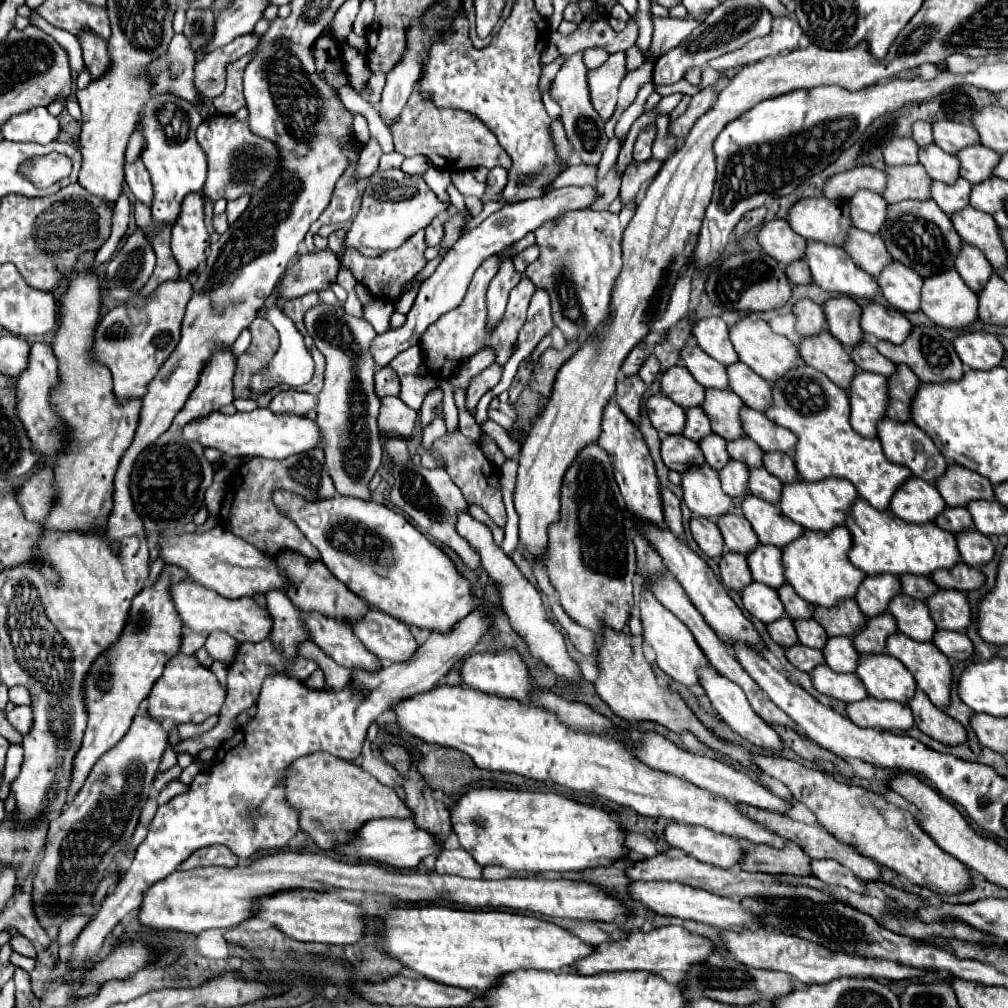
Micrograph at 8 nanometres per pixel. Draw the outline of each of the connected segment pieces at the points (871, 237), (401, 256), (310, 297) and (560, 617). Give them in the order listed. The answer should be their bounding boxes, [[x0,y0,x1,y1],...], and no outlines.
[[842,226,892,278],[344,232,426,300],[284,292,318,330],[552,604,596,656]]

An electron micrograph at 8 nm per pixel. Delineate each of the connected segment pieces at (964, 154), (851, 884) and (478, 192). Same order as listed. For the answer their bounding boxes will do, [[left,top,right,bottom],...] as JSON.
[[956,144,1000,184],[812,860,864,892],[450,170,486,198]]

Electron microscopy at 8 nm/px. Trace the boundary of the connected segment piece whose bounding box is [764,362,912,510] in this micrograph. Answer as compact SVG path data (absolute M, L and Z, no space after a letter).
M800 362L796 368L786 372L786 376L776 380L772 384L772 404L768 406L768 410L764 414L778 426L784 426L796 434L798 442L794 446L794 464L796 464L798 474L808 482L816 482L816 480L822 480L828 476L846 478L854 484L856 492L864 500L868 500L876 510L886 510L890 504L890 498L898 490L898 486L904 484L912 476L912 472L906 466L894 464L884 456L884 450L882 450L882 444L878 438L870 440L870 438L858 436L858 432L852 430L850 420L848 420L850 418L850 400L848 400L846 390L838 388L826 374L814 370L812 366L806 366Z

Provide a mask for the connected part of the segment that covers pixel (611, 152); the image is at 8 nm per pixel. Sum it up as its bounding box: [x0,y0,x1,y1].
[598,138,618,180]

